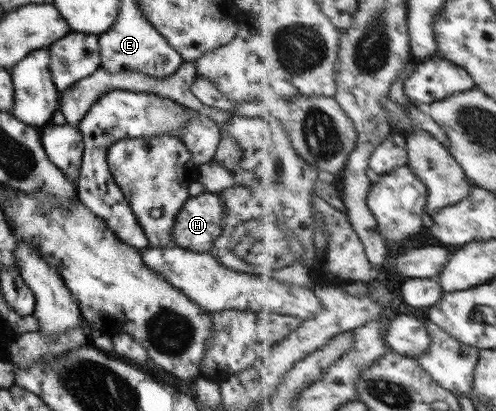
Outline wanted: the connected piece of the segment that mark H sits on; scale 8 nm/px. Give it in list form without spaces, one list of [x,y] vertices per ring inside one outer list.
[[[204,191],[189,197],[176,216],[174,241],[176,246],[204,253],[222,234],[226,205],[218,193]]]

